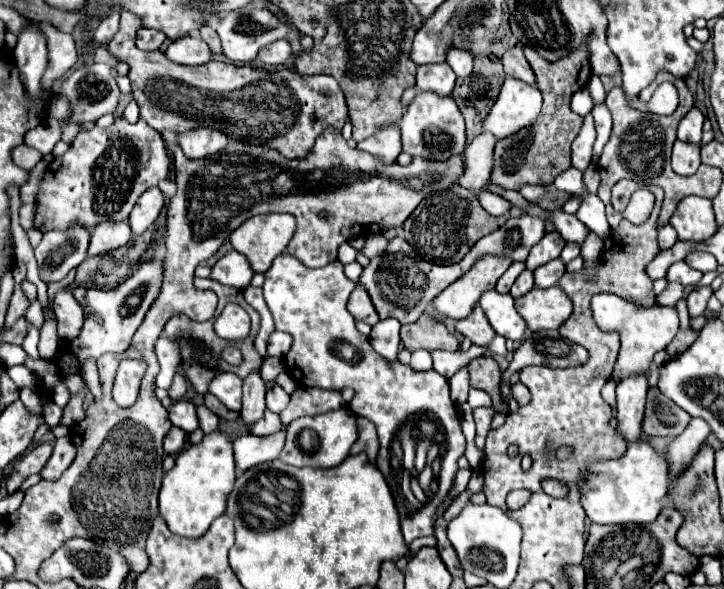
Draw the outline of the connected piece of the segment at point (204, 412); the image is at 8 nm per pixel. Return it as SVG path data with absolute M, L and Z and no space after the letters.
M198 406L198 420L200 420L200 428L204 430L204 434L218 430L220 418L214 412L210 412L206 406Z

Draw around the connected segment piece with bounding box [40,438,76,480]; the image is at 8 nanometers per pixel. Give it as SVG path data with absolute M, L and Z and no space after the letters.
M58 438L54 444L54 452L52 452L50 460L46 462L46 466L42 468L40 476L44 480L58 480L64 474L64 470L74 462L74 456L76 456L76 448L74 448L72 440Z

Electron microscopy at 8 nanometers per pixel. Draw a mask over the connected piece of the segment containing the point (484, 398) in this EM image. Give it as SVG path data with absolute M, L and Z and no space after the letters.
M470 388L470 398L468 398L468 402L470 402L472 408L478 408L478 406L492 406L490 394L486 394L486 392L482 392L482 390L474 390L474 388Z

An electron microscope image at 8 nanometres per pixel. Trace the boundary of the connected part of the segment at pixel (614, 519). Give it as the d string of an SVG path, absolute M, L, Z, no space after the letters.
M648 442L630 444L626 454L612 462L598 462L584 476L582 506L586 516L596 524L628 524L628 522L652 522L662 510L662 502L668 490L668 464Z

